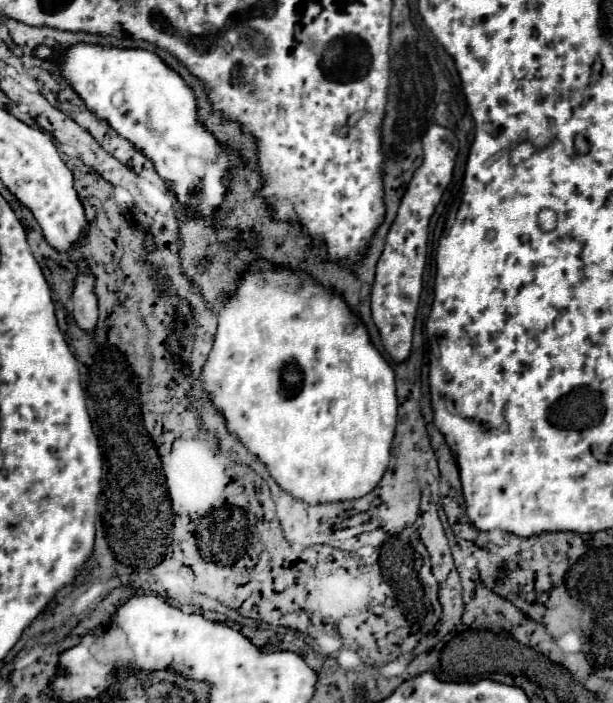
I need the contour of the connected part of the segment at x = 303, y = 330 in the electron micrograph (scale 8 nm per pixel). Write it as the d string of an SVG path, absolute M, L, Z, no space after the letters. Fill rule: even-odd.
M261 261L245 273L237 295L229 299L219 311L219 329L215 335L215 343L197 379L201 381L201 389L211 399L215 411L225 419L227 431L235 435L247 447L247 451L257 457L259 463L265 465L267 473L275 479L275 483L293 499L299 499L307 505L359 499L371 493L387 471L391 443L395 435L395 423L397 423L397 397L395 397L393 369L387 365L383 355L373 347L373 343L369 341L367 329L351 313L351 309L341 301L341 297L325 291L321 285L317 285L311 277L305 277L301 271L293 273L287 267L275 271L269 263ZM349 323L355 323L355 329L351 333L345 331Z

